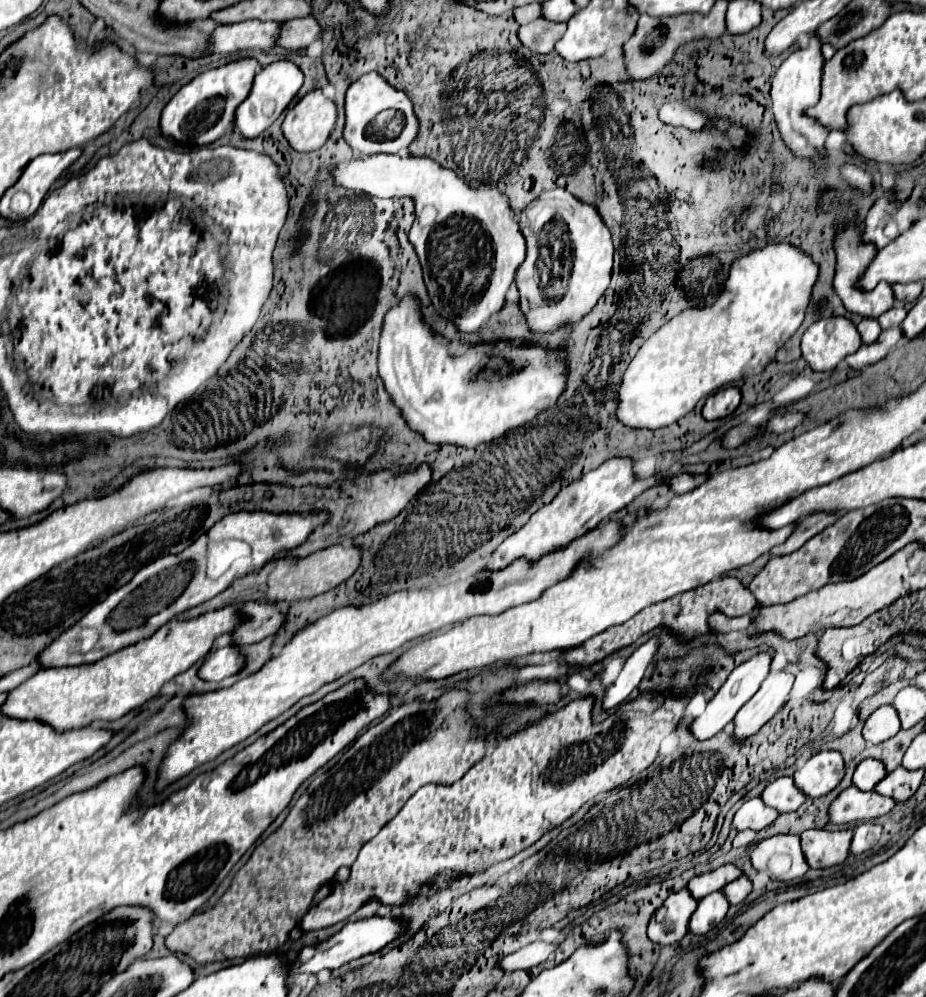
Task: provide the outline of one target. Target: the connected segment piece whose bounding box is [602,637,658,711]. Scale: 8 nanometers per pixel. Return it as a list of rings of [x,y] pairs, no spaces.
[[[652,637],[652,639],[648,639],[648,643],[644,643],[640,649],[636,649],[628,657],[628,661],[622,667],[620,675],[616,677],[612,687],[608,687],[608,691],[606,691],[606,695],[602,699],[602,709],[604,711],[616,709],[638,687],[638,683],[642,681],[644,671],[646,671],[650,659],[654,657],[656,649],[658,649],[658,643],[656,643],[656,637]]]

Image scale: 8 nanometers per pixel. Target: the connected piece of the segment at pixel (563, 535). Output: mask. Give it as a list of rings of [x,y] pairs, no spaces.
[[[620,457],[610,459],[604,465],[600,465],[598,469],[586,473],[580,481],[574,481],[568,487],[564,487],[554,497],[552,503],[538,509],[520,531],[516,531],[508,539],[504,539],[494,549],[494,553],[490,555],[490,561],[484,565],[484,569],[486,571],[500,571],[500,569],[508,567],[510,563],[514,563],[514,559],[520,559],[520,557],[524,557],[528,563],[536,563],[544,555],[568,547],[574,539],[592,531],[600,521],[608,519],[612,513],[618,513],[620,509],[624,509],[642,491],[646,491],[652,485],[658,485],[660,481],[662,481],[660,477],[650,477],[650,479],[640,481],[632,473],[630,459],[620,459]]]

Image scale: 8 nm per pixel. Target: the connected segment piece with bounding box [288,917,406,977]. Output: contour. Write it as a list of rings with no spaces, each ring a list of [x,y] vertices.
[[[368,917],[368,919],[356,921],[356,923],[348,923],[336,935],[328,937],[326,941],[322,941],[318,945],[302,947],[300,953],[296,955],[296,959],[290,961],[290,971],[288,973],[290,973],[290,977],[294,977],[296,973],[318,975],[324,969],[328,969],[328,971],[340,969],[342,965],[346,965],[346,963],[350,963],[354,959],[360,959],[362,955],[380,951],[386,943],[400,937],[404,931],[406,931],[406,923],[400,921],[400,919],[392,919],[392,917]]]

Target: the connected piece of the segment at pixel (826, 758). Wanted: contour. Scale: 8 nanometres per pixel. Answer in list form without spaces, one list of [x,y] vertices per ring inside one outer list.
[[[820,751],[808,759],[808,763],[794,773],[794,783],[806,793],[806,797],[824,797],[844,777],[844,759],[838,751]]]

